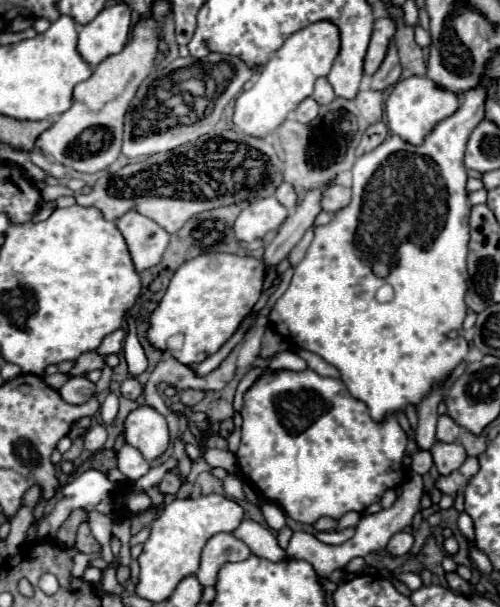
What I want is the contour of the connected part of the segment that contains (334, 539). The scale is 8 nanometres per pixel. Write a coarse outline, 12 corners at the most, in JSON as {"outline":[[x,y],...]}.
{"outline":[[354,527],[344,531],[318,531],[322,543],[340,545],[354,535]]}

